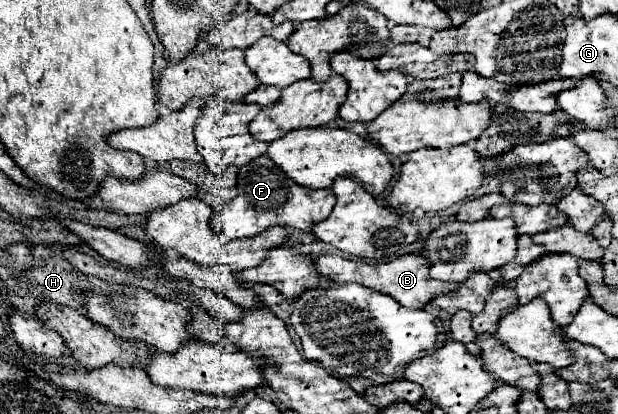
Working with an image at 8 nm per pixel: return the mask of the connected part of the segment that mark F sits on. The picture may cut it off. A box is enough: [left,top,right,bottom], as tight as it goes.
[213,155,335,239]

